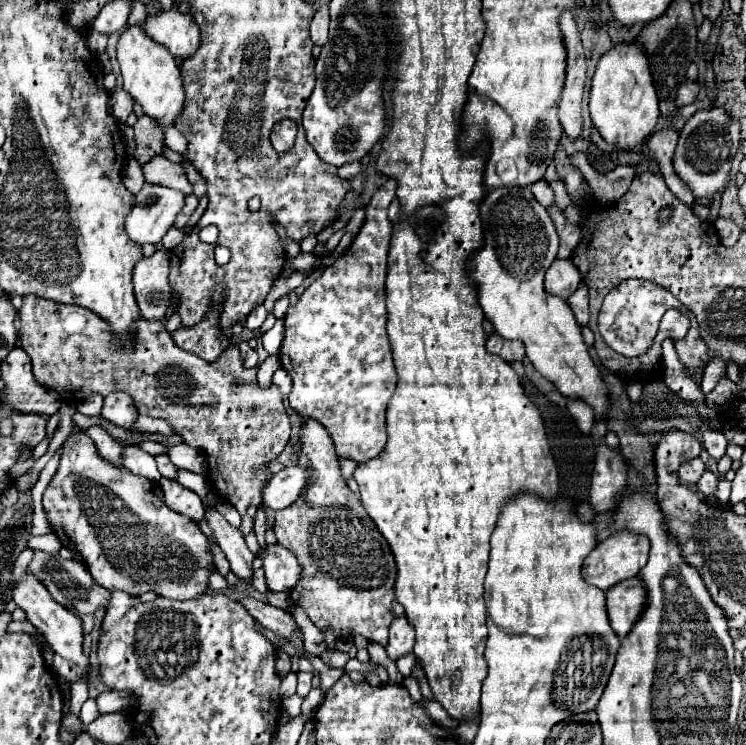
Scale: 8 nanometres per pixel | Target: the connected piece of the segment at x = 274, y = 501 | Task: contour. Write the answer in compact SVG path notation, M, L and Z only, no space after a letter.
M284 467L280 473L272 477L272 481L264 487L264 507L268 509L284 509L292 505L308 487L310 473L304 467Z

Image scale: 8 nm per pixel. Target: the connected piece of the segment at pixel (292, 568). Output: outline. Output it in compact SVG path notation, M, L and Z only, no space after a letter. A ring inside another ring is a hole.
M276 543L272 547L266 547L266 551L260 553L260 557L264 561L268 591L290 593L302 577L302 569L296 555L290 549Z

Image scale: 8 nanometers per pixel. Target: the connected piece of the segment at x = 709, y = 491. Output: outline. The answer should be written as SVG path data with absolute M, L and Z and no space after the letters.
M706 469L702 473L702 477L700 477L700 481L696 483L698 491L704 493L704 495L714 495L716 493L716 485L718 485L718 477L710 469Z

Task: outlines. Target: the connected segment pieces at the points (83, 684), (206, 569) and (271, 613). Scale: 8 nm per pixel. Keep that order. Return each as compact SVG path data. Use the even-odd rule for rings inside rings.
M80 679L80 681L70 685L70 692L70 710L79 716L83 703L89 698L87 679Z
M82 431L66 441L60 467L44 491L44 511L60 543L82 555L94 581L106 589L124 591L136 597L154 591L160 597L178 601L196 599L200 593L208 591L208 577L214 571L214 555L210 553L208 539L198 523L180 517L180 513L172 513L172 509L164 505L164 495L156 481L104 461L96 451L94 441Z
M246 597L242 601L242 605L246 607L246 611L260 621L264 627L272 629L276 635L280 635L282 639L292 639L292 635L298 631L298 625L294 621L294 617L288 611L282 611L278 607L272 607L270 603L260 603L252 597Z

